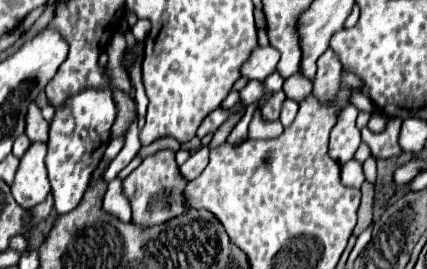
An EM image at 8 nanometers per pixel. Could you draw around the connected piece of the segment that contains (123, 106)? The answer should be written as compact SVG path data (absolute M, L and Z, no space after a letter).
M117 88L113 90L113 94L115 94L115 100L117 100L117 120L115 120L113 128L111 128L111 136L115 138L115 136L121 136L121 134L125 134L129 130L131 120L135 116L135 102L131 100L129 94L123 94Z

